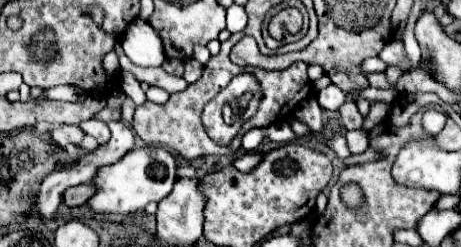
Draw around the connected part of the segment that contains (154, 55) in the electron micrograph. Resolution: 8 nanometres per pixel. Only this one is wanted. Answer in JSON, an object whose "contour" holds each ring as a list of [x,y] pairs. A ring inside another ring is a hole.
{"contour":[[[136,19],[128,27],[128,33],[124,33],[122,49],[126,57],[140,67],[162,67],[162,63],[166,61],[166,53],[158,33],[144,19]]]}

